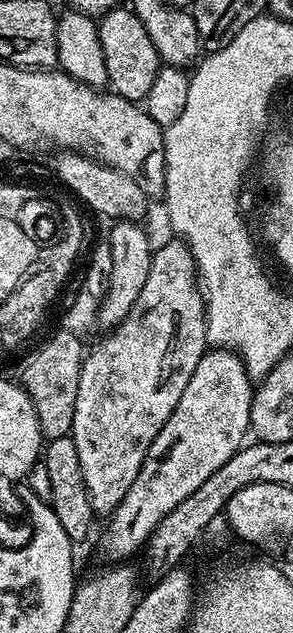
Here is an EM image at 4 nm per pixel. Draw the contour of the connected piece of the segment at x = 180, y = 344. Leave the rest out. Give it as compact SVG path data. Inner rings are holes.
M180 238L170 240L154 250L151 269L147 269L147 282L139 297L135 297L131 313L106 334L109 335L106 339L99 340L90 351L88 348L81 361L71 438L79 453L79 469L83 469L83 485L87 485L91 509L98 516L112 515L123 497L127 497L127 489L131 489L135 477L139 477L151 441L155 441L159 429L163 429L167 417L171 417L209 345L206 341L205 297L201 293L193 255Z

